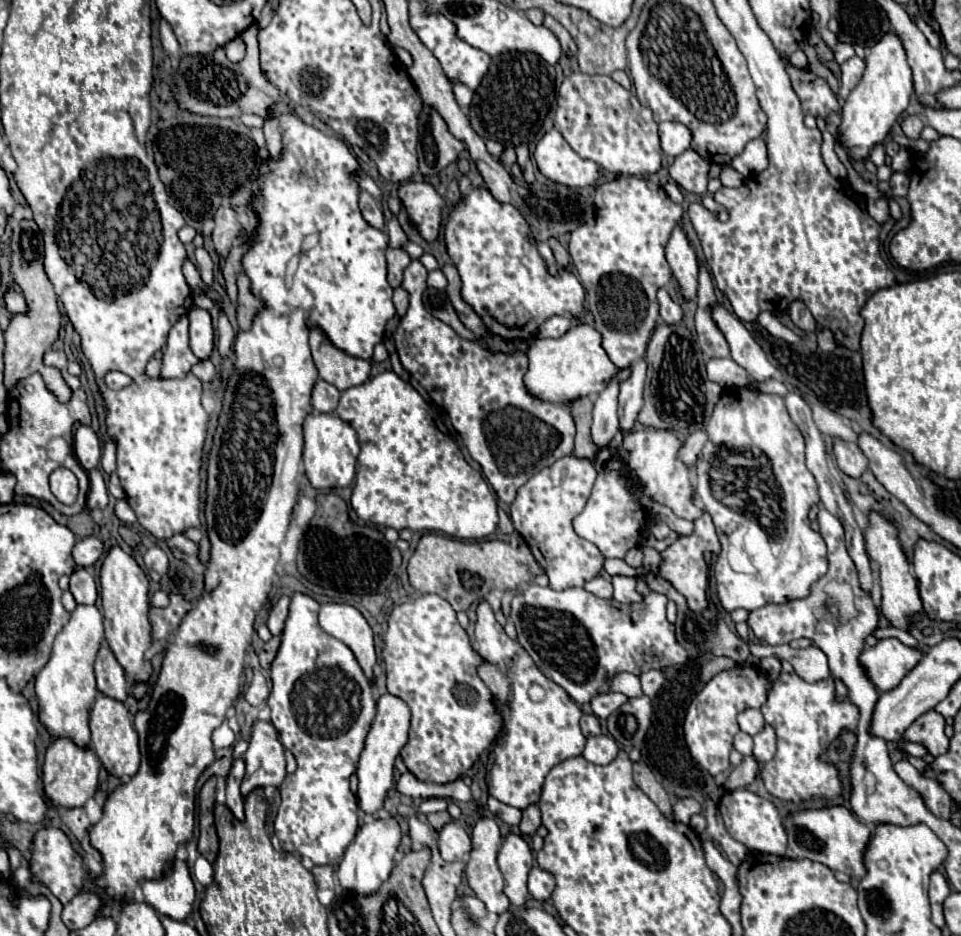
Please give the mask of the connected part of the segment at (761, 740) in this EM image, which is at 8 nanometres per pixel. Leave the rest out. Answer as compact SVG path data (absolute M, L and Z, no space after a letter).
M764 728L764 732L754 736L754 752L752 756L758 760L758 764L766 764L776 754L776 734L772 728Z

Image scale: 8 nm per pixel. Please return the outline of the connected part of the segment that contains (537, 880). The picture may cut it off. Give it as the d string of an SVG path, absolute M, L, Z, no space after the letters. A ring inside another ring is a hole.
M534 866L528 876L528 892L538 902L548 900L554 892L554 876L550 872L544 872L542 868Z

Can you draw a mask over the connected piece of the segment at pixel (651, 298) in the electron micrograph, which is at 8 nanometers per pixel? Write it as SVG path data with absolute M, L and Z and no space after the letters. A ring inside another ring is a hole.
M618 176L612 182L602 184L596 190L594 204L598 216L594 224L584 224L572 232L570 256L578 270L580 282L586 290L586 300L594 316L594 328L602 334L602 348L618 370L630 366L632 360L644 358L648 338L658 322L658 300L656 288L662 288L670 278L670 266L664 258L664 246L670 238L672 228L680 222L682 208L674 204L662 186L634 176Z

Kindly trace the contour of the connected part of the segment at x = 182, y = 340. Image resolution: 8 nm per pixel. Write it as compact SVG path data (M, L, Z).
M180 316L168 334L168 342L162 352L160 378L184 378L196 362L198 358L192 356L192 350L188 348L188 318Z

